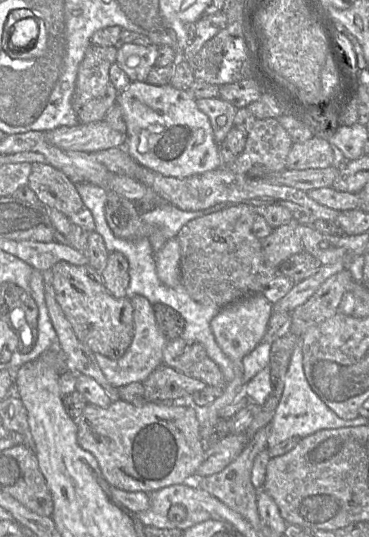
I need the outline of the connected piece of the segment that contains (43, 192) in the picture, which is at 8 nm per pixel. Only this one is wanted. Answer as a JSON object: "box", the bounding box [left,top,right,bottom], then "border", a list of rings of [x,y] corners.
{"box":[28,163,84,217],"border":[[[32,163],[28,186],[43,205],[55,208],[67,217],[84,208],[76,184],[49,164]]]}

